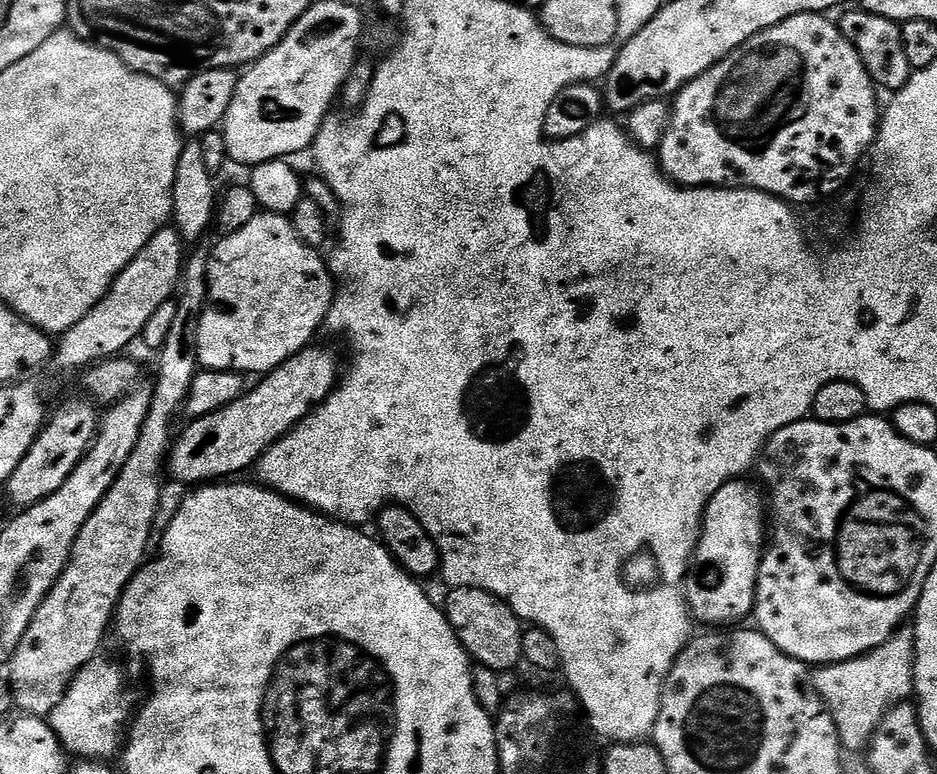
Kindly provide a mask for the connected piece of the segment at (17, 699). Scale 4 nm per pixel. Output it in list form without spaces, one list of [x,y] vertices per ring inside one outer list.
[[[207,247],[200,248],[184,261],[175,297],[174,323],[166,342],[158,349],[160,365],[156,368],[156,380],[152,384],[150,414],[146,414],[138,446],[134,446],[130,458],[126,458],[126,466],[122,466],[106,498],[102,498],[90,518],[86,518],[86,526],[82,526],[74,542],[68,564],[50,594],[46,594],[42,606],[38,606],[30,626],[26,626],[26,634],[22,634],[18,650],[14,650],[8,659],[6,679],[15,707],[21,713],[51,717],[54,706],[66,698],[70,682],[74,682],[78,673],[101,655],[100,643],[104,640],[104,631],[107,628],[109,631],[113,623],[116,605],[149,555],[152,527],[160,512],[160,471],[165,471],[174,439],[172,423],[176,420],[176,411],[180,412],[185,407],[191,384],[198,373],[196,335],[200,315],[208,303],[209,255]]]

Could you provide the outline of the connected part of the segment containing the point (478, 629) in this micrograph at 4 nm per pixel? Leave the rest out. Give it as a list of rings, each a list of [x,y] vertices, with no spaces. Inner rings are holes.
[[[454,588],[447,594],[449,596],[442,600],[442,611],[448,617],[460,645],[468,651],[469,657],[476,664],[507,674],[516,663],[521,663],[524,628],[506,602],[477,588]]]

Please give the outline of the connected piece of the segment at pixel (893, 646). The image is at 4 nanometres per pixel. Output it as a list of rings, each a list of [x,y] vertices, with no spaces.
[[[901,626],[889,640],[874,650],[837,664],[822,664],[812,672],[814,690],[828,707],[834,726],[840,735],[845,753],[863,753],[872,742],[876,727],[896,704],[913,699],[916,691],[914,662],[916,661],[916,629]]]

